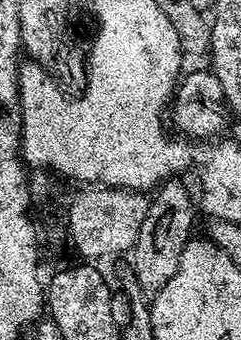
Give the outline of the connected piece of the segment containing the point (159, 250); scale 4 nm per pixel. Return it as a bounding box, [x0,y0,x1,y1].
[129,178,197,298]

